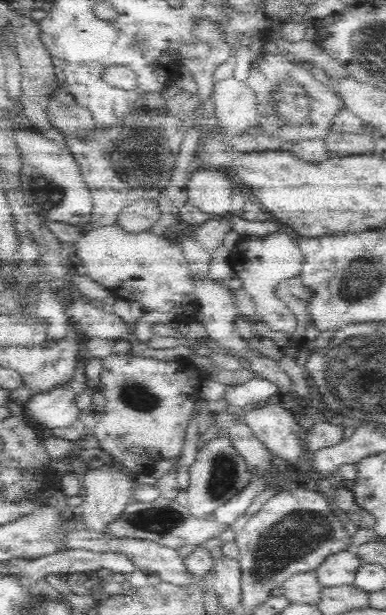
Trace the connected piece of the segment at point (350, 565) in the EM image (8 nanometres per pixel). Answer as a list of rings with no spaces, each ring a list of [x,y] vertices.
[[[349,549],[327,556],[314,571],[322,587],[352,585],[354,573],[360,564],[357,555]]]

